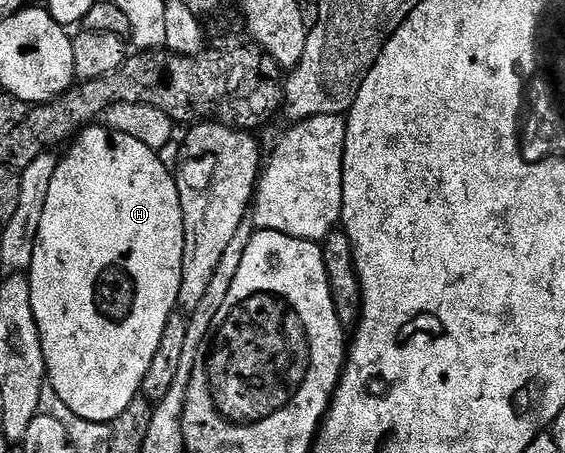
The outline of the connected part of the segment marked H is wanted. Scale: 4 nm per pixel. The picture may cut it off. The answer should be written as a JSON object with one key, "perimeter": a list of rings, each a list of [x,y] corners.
{"perimeter":[[[89,126],[77,133],[68,148],[69,153],[58,159],[55,178],[51,178],[51,186],[47,190],[47,202],[43,206],[43,222],[39,222],[37,231],[35,254],[27,270],[31,286],[31,310],[35,310],[35,322],[39,326],[43,342],[47,382],[55,388],[64,405],[73,410],[79,418],[109,425],[127,409],[131,400],[139,395],[141,383],[147,374],[147,366],[151,366],[151,358],[155,358],[155,350],[159,350],[159,338],[163,338],[163,326],[167,326],[167,318],[171,318],[178,307],[185,241],[183,210],[179,202],[177,177],[171,171],[170,165],[168,168],[157,157],[160,155],[151,146],[143,146],[143,142],[137,141],[136,138],[127,138],[127,134],[113,132],[104,126]]]}

